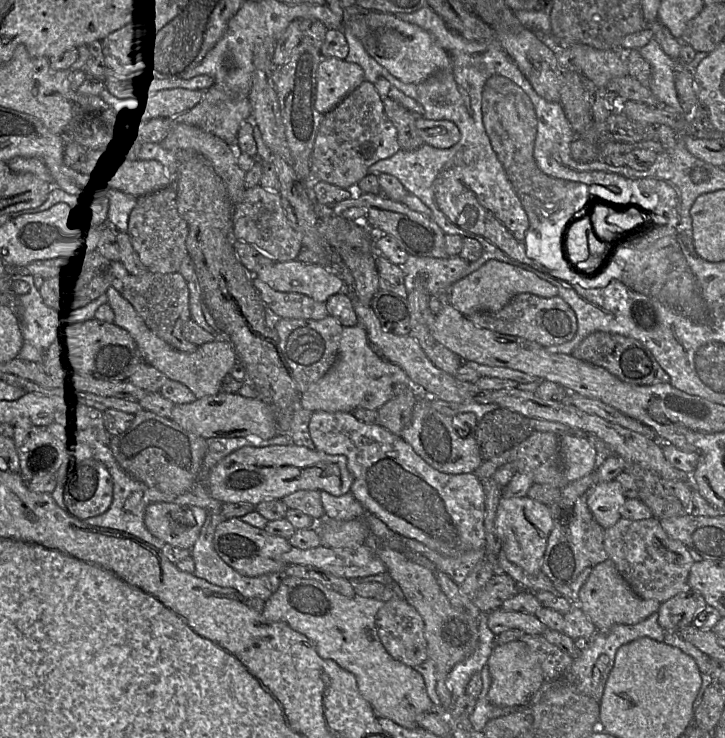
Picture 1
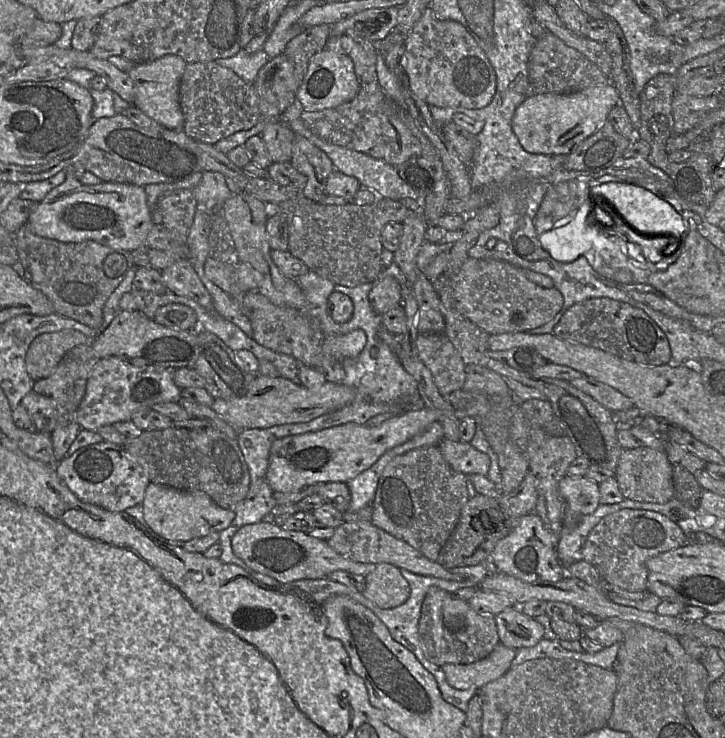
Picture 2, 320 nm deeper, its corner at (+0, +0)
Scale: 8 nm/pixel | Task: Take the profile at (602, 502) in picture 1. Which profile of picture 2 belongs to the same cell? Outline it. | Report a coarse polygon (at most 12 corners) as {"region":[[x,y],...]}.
{"region":[[586,476],[559,482],[564,502],[581,515],[600,505],[599,484]]}

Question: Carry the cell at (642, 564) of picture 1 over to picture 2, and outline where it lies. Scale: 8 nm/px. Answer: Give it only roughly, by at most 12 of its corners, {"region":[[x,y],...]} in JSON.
{"region":[[624,508],[582,556],[608,583],[647,591],[647,560],[685,543],[663,514]]}

